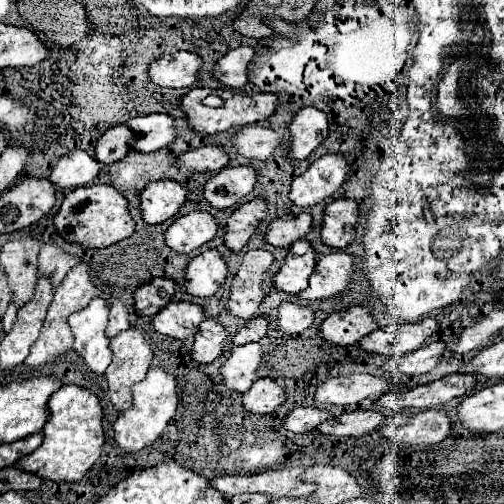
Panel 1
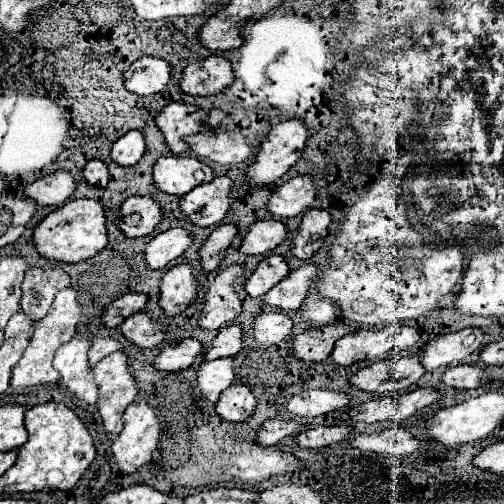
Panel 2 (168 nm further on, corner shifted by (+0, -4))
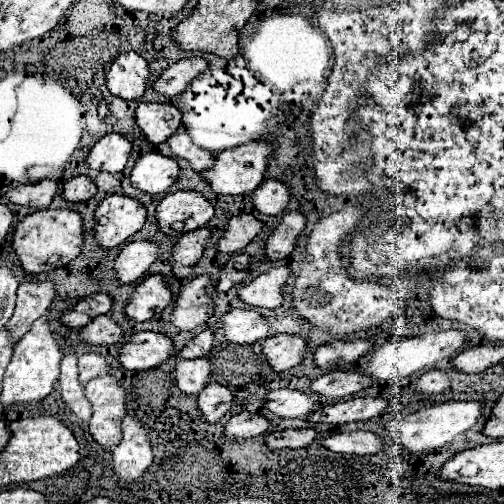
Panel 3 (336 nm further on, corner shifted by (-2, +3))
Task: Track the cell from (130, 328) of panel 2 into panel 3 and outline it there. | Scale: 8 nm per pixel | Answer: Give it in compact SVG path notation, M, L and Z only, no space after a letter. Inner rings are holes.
M96 316L92 322L78 330L78 340L88 346L108 346L124 342L124 334L110 316Z

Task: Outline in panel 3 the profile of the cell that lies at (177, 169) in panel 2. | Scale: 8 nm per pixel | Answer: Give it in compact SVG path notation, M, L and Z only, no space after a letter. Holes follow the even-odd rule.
M148 152L140 156L132 168L130 184L146 194L162 194L172 182L176 182L178 166L172 158L158 152Z

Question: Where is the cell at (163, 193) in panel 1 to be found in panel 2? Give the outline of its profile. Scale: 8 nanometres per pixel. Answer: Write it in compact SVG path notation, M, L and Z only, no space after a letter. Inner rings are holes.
M130 197L120 207L122 223L118 225L128 237L150 235L162 221L164 209L152 197Z

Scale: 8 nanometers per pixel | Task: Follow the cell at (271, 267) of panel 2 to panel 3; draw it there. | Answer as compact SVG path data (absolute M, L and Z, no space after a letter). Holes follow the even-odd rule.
M238 254L236 258L232 256L224 266L222 266L222 272L220 272L220 278L218 282L214 284L214 290L218 292L226 292L230 290L232 286L238 286L246 280L248 272L246 272L246 266L250 264L250 256L246 254Z

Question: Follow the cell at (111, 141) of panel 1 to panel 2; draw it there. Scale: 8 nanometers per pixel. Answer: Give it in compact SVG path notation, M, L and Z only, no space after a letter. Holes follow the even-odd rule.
M92 159L86 163L84 167L84 179L90 183L90 185L96 185L96 187L106 187L110 175L108 175L108 165L102 161L102 159Z

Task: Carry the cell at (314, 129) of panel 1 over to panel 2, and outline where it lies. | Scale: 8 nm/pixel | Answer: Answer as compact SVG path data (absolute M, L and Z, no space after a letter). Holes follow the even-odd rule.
M292 119L276 125L262 143L256 161L248 167L250 185L270 185L278 181L296 163L296 159L302 157L306 141L308 129L304 119Z

